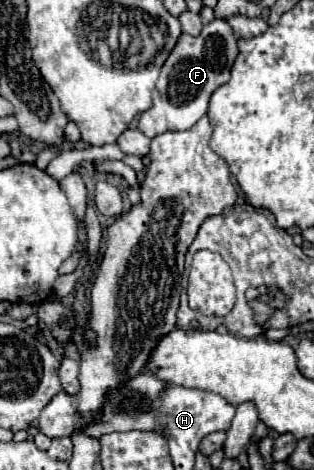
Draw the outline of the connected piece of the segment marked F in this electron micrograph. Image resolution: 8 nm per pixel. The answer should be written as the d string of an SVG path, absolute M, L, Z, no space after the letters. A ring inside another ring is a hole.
M213 20L203 26L199 36L181 34L173 52L161 68L157 80L159 98L153 106L141 114L137 128L147 136L155 138L167 130L189 130L205 112L215 88L229 80L229 70L237 58L237 40L231 26L225 20Z

